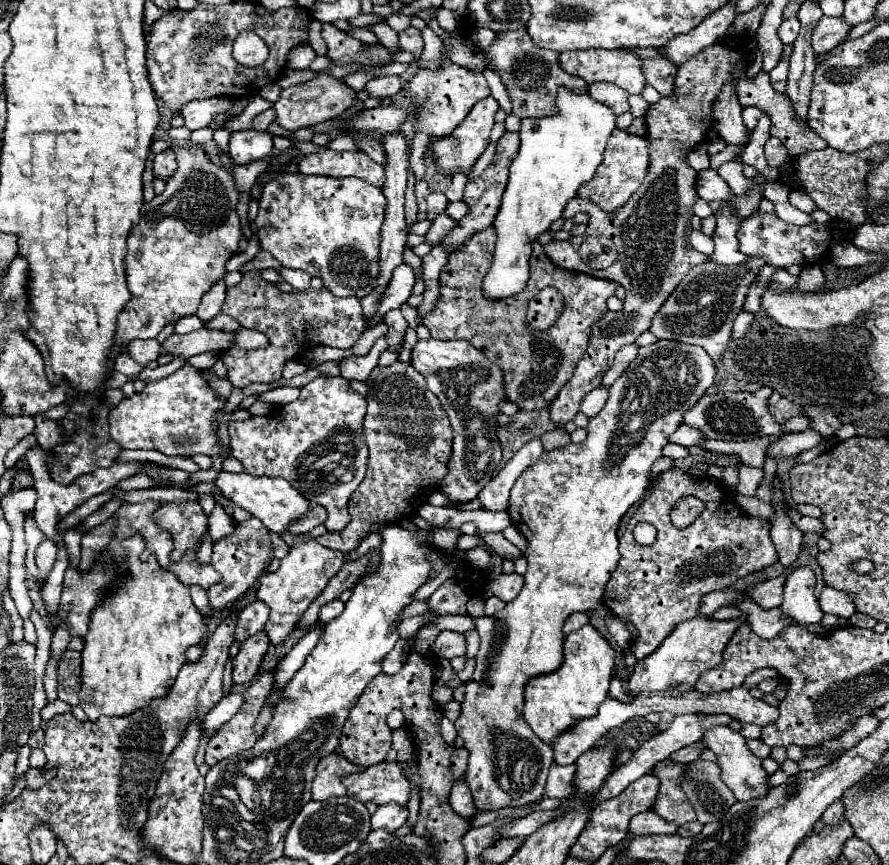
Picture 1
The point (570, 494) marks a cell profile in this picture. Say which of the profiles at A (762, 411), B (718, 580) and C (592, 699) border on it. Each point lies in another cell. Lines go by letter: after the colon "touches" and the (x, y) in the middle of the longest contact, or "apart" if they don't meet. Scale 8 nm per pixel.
A: touches (693, 405)
B: touches (613, 571)
C: touches (523, 695)

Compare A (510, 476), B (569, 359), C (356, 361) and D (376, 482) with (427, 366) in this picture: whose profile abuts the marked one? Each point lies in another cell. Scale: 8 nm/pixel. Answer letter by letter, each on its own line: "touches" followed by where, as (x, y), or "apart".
A: touches (485, 485)
B: touches (483, 354)
C: apart
D: touches (446, 415)

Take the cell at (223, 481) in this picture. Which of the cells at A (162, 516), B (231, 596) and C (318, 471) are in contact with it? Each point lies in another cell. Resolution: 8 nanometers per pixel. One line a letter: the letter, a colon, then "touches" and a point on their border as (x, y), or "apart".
A: apart
B: touches (261, 521)
C: touches (283, 478)

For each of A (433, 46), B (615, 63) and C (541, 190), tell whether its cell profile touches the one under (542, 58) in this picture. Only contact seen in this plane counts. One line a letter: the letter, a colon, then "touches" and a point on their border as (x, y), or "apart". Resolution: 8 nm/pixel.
A: apart
B: touches (569, 73)
C: touches (554, 101)

